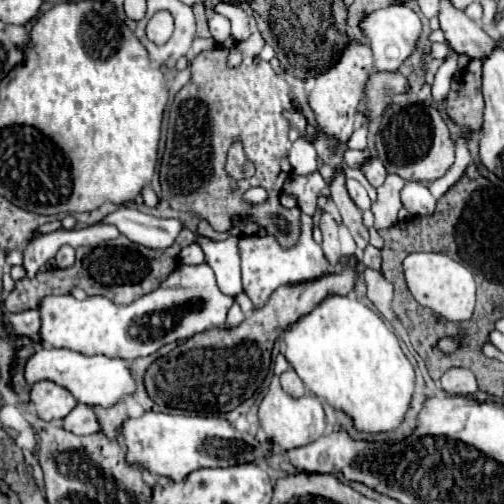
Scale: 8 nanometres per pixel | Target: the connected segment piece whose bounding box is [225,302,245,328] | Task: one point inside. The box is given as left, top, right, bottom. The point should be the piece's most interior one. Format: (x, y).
(235, 316)

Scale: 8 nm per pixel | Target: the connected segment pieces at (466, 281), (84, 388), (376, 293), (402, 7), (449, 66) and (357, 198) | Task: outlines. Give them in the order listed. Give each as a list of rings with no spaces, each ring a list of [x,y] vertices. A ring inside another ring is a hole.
[[[413,252],[403,260],[403,270],[405,270],[407,286],[421,306],[431,308],[433,312],[437,312],[439,316],[451,322],[463,322],[473,316],[473,304],[475,304],[475,292],[477,292],[475,278],[463,264],[453,260],[449,254]],[[465,296],[469,296],[469,300],[461,300]]]
[[[41,348],[39,352],[35,352],[35,356],[31,356],[25,366],[25,378],[27,384],[35,384],[39,380],[53,380],[59,386],[67,388],[77,402],[103,408],[115,406],[125,396],[131,396],[137,388],[133,370],[123,358],[111,358],[101,354],[85,356],[73,350],[57,350],[57,348]]]
[[[365,266],[363,270],[365,282],[367,282],[367,298],[375,304],[375,308],[389,320],[397,320],[397,314],[391,308],[391,284],[381,276],[379,270],[373,270]]]
[[[393,4],[383,10],[375,10],[361,22],[361,28],[371,44],[377,70],[397,70],[415,52],[423,32],[423,24],[417,12],[411,10],[407,4]]]
[[[453,54],[451,58],[447,58],[441,68],[437,70],[435,74],[435,82],[433,82],[433,98],[435,100],[443,100],[449,92],[449,84],[453,80],[453,72],[455,72],[455,66],[457,66],[457,54]]]
[[[347,180],[347,190],[349,190],[349,196],[353,198],[353,202],[355,202],[361,210],[371,208],[371,198],[369,198],[369,194],[367,194],[367,190],[363,188],[361,182],[357,182],[357,180]]]

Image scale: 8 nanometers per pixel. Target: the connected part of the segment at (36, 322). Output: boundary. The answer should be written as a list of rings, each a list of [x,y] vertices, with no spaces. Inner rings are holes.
[[[23,310],[19,314],[5,312],[15,336],[35,336],[41,330],[41,316],[37,310]]]

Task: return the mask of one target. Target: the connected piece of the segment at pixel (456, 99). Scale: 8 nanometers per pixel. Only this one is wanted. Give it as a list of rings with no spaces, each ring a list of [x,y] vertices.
[[[473,58],[469,62],[461,82],[463,82],[463,90],[453,92],[453,96],[447,96],[445,108],[447,108],[447,116],[453,122],[465,126],[467,132],[473,132],[481,128],[483,110],[485,110],[485,102],[481,94],[481,60],[479,58]]]

